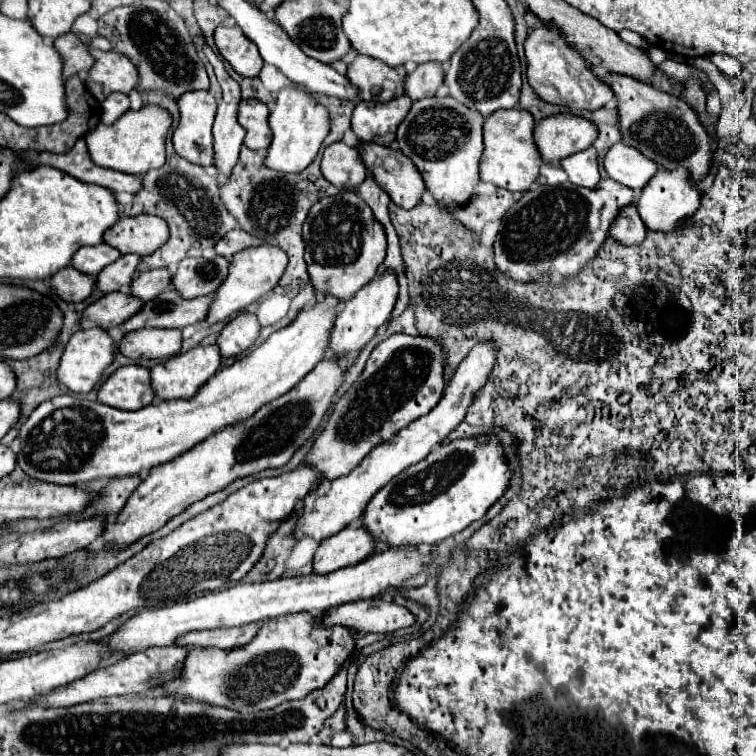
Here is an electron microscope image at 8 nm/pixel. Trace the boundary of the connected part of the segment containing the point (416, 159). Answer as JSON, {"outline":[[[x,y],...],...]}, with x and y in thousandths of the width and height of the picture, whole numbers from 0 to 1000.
{"outline":[[[569,127],[550,132],[526,167],[526,193],[558,228],[566,254],[574,259],[582,275],[611,275],[630,259],[630,243],[635,241],[635,206],[638,206],[638,167],[640,153],[608,138],[603,130]]]}

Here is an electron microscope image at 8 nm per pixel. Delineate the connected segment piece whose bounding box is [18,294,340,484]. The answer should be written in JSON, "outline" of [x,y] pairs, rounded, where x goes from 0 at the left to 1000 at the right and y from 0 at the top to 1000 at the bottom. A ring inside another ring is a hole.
{"outline":[[[429,389],[418,397],[410,407],[402,407],[389,426],[357,442],[357,447],[344,455],[333,468],[323,471],[320,476],[310,479],[307,484],[291,487],[280,500],[275,500],[265,516],[246,529],[212,529],[180,545],[156,542],[140,537],[135,532],[106,529],[95,521],[74,524],[58,534],[53,534],[37,556],[26,566],[26,587],[24,587],[24,616],[42,632],[71,638],[71,640],[101,640],[116,638],[130,630],[140,632],[164,632],[164,630],[183,630],[188,622],[201,622],[204,616],[220,614],[228,606],[249,598],[262,585],[272,582],[275,577],[296,569],[296,563],[307,563],[312,558],[323,558],[331,553],[344,537],[360,532],[370,521],[381,519],[392,511],[431,468],[437,455],[437,442],[442,434],[442,423],[447,418],[447,394]]]}

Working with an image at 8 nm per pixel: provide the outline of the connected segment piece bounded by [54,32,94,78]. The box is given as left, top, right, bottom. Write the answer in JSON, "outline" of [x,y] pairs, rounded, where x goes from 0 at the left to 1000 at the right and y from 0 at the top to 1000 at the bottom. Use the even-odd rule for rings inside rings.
{"outline":[[[98,42],[82,45],[71,53],[74,66],[79,66],[85,77],[85,101],[95,101],[111,90],[119,90],[124,85],[124,77],[119,71],[119,61],[108,56]]]}

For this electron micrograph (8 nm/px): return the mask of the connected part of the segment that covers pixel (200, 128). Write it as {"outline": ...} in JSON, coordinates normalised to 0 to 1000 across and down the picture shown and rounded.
{"outline":[[[254,119],[235,132],[238,164],[228,188],[233,201],[254,217],[283,220],[280,164],[286,153],[286,130],[275,119]]]}

